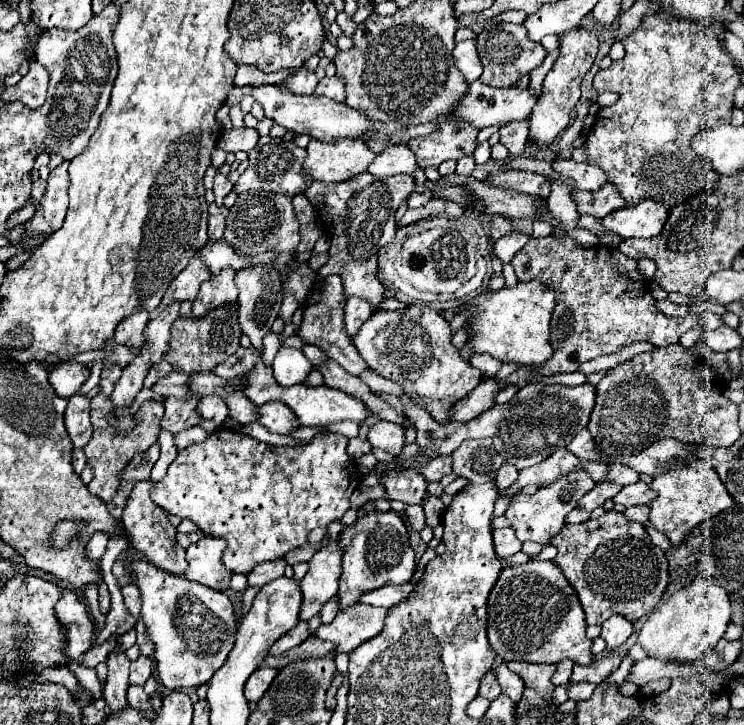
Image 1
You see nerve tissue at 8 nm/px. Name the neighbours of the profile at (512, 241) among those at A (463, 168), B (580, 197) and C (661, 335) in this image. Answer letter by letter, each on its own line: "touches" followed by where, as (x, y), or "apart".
A: apart
B: apart
C: touches (519, 250)

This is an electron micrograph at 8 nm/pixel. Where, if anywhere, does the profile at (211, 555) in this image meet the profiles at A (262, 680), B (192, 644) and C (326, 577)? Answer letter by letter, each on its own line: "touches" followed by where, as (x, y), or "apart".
A: apart
B: touches (203, 584)
C: apart

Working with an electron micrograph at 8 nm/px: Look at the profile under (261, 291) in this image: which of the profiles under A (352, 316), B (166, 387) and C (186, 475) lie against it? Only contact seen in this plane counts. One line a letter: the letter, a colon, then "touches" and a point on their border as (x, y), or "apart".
A: apart
B: apart
C: apart

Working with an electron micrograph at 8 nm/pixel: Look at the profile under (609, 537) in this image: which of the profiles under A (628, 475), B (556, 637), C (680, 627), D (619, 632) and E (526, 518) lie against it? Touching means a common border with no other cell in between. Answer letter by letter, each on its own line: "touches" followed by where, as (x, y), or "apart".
A: apart
B: touches (572, 588)
C: touches (656, 607)
D: touches (618, 614)
E: touches (556, 534)

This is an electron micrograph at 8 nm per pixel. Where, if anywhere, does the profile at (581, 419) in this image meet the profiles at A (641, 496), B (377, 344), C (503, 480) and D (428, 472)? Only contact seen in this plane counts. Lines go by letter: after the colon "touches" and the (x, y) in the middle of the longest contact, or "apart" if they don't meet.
A: apart
B: touches (430, 415)
C: touches (512, 464)
D: touches (441, 454)

